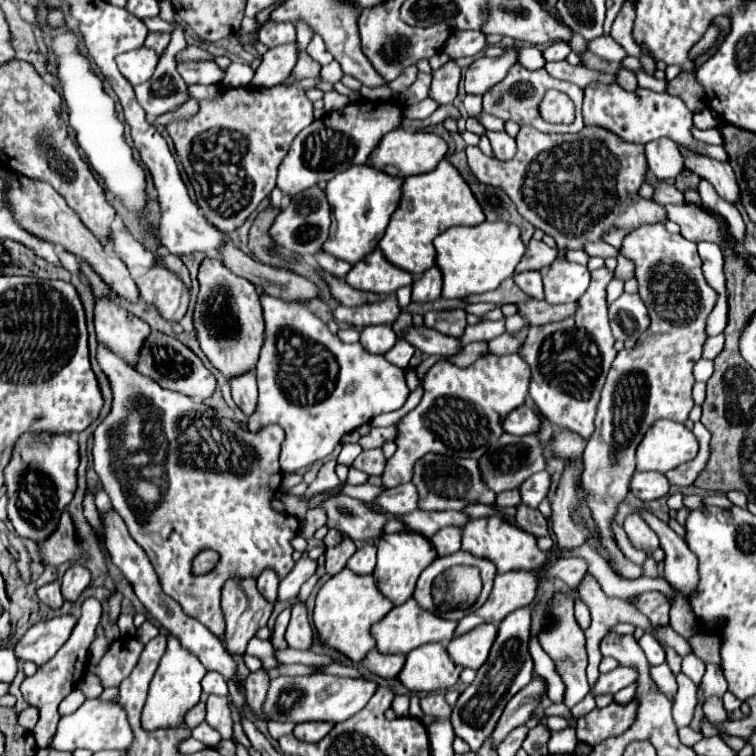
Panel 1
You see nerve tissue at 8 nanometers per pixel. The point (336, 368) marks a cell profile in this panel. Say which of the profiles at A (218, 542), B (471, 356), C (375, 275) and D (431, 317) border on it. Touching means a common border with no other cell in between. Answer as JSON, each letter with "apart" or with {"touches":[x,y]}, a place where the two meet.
{"A":{"touches":[281,442]},"B":"apart","C":"apart","D":"apart"}

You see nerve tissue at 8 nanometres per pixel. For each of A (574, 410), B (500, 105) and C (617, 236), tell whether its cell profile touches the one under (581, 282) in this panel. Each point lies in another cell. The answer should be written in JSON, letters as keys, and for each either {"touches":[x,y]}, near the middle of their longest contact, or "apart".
{"A":{"touches":[587,287]},"B":"apart","C":"apart"}

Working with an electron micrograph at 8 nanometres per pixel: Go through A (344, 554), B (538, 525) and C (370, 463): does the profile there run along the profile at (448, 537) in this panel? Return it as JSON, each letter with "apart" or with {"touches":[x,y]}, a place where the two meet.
{"A":"apart","B":"apart","C":"apart"}

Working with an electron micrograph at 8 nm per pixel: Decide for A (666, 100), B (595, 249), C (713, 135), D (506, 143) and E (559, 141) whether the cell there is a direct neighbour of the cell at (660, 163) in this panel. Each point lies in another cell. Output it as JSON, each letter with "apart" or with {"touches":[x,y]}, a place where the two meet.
{"A":{"touches":[662,138]},"B":"apart","C":"apart","D":"apart","E":{"touches":[645,158]}}

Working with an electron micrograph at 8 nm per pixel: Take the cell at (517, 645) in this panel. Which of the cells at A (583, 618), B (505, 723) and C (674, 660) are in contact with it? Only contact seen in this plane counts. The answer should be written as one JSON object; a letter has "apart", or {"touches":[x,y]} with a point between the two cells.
{"A":"apart","B":{"touches":[509,700]},"C":"apart"}

